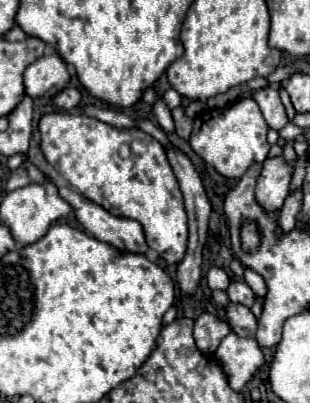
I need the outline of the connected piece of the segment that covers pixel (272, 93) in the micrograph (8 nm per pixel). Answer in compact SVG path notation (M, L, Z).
M268 85L268 87L262 87L258 91L252 91L248 97L258 103L258 107L260 107L260 111L262 111L262 115L264 115L270 129L280 131L288 123L276 85Z

